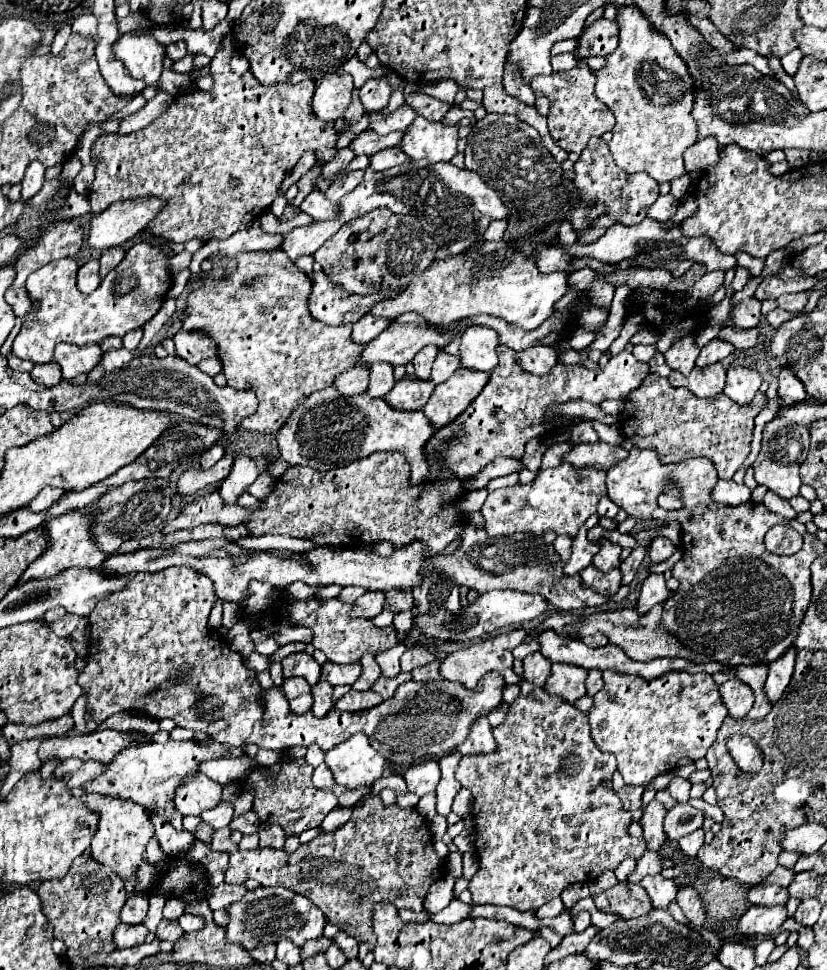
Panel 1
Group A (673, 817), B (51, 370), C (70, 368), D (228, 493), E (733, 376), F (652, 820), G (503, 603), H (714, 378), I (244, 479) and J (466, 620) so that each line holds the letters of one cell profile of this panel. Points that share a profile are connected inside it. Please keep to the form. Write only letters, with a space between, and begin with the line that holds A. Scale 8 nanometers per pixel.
A
B
C
D I
E
F
G J
H

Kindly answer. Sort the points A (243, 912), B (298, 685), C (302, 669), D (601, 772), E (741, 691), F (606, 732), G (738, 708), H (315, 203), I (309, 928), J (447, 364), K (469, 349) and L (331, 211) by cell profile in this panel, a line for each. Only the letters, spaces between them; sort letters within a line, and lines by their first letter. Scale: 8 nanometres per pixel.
A I
B
C
D
E G
F
H L
J
K

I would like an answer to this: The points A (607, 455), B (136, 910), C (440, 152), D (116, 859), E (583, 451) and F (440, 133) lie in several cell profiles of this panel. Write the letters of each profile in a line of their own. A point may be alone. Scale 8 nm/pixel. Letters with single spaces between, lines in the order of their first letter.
A E
B
C F
D

